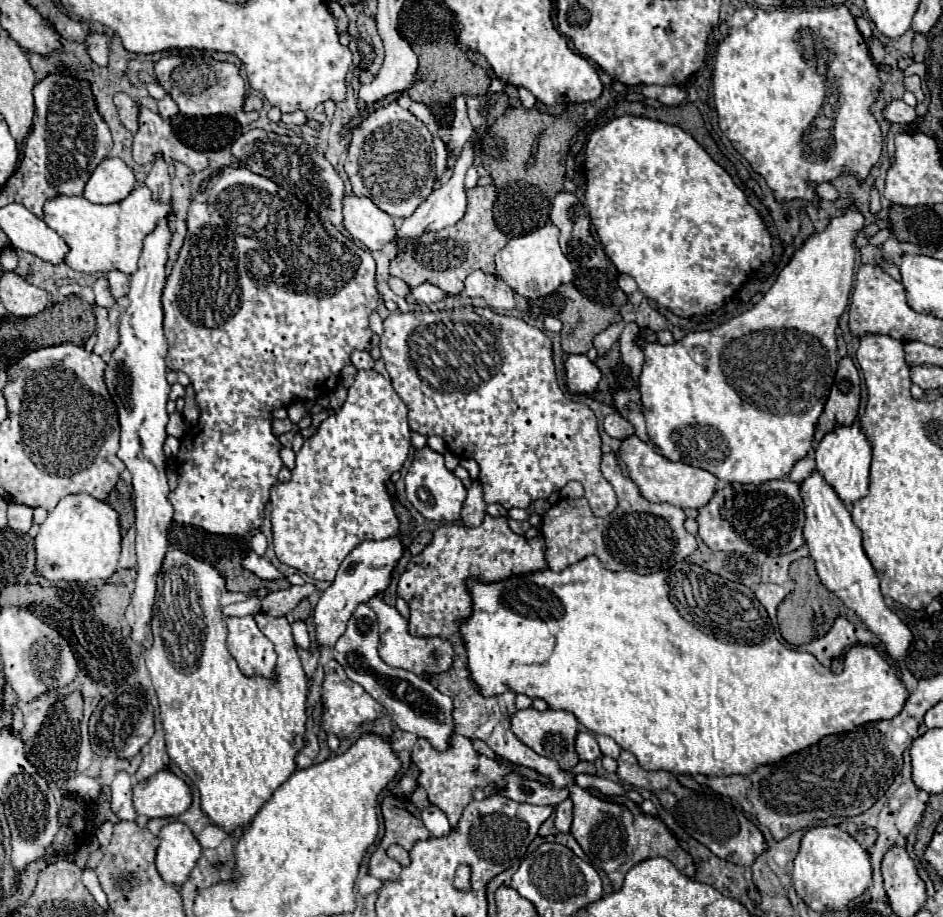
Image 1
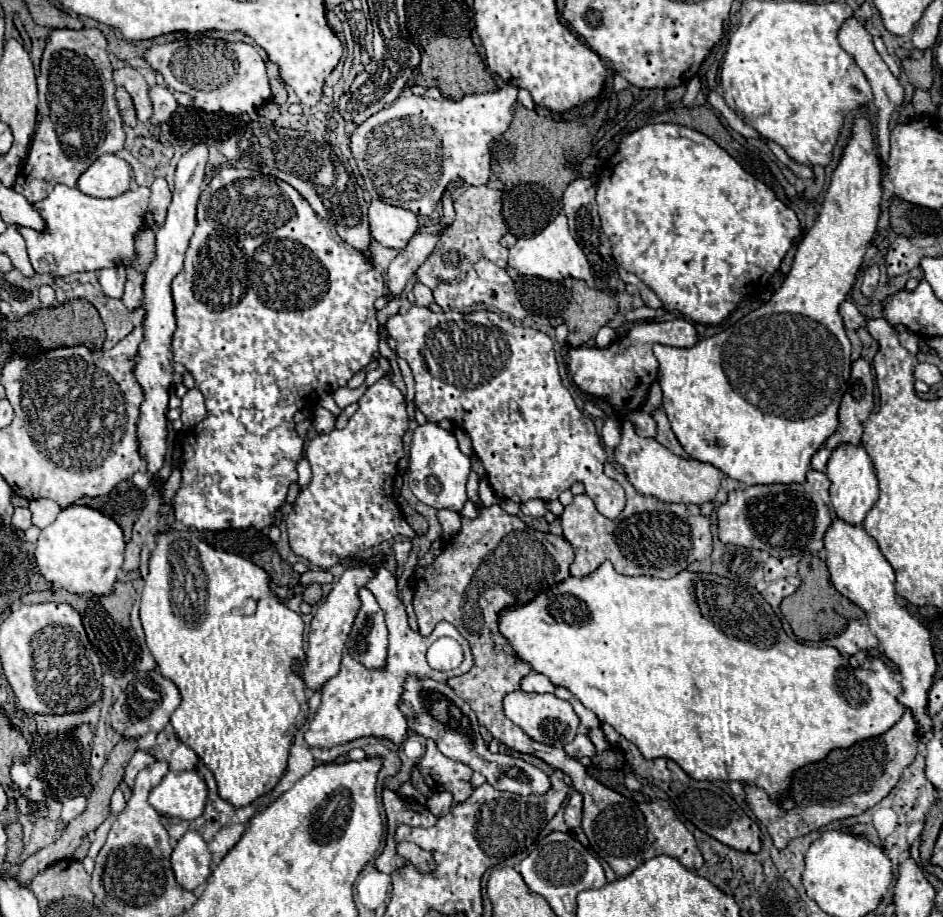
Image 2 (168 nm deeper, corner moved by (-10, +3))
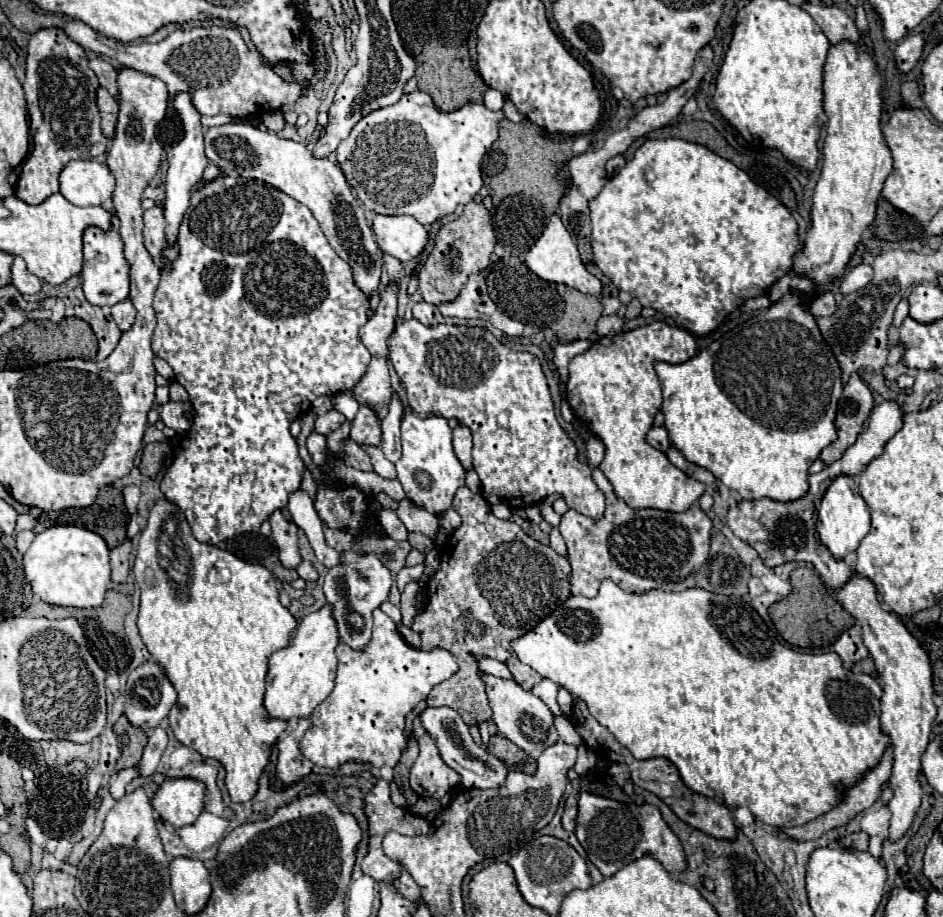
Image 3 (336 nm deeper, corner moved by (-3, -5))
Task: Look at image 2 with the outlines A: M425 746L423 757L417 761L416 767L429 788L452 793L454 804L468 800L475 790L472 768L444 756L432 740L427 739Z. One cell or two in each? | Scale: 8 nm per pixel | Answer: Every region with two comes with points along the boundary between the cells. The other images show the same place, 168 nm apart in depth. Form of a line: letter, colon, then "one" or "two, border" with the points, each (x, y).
A: one

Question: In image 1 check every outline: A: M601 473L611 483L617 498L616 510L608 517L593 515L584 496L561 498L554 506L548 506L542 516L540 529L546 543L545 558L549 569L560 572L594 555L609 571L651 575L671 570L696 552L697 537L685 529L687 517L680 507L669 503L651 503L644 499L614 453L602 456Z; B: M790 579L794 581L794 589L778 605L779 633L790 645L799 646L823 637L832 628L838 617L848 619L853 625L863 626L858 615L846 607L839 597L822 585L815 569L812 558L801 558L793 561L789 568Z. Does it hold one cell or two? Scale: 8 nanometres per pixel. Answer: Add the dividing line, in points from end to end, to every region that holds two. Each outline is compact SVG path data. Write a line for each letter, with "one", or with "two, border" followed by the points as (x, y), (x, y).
A: one
B: one

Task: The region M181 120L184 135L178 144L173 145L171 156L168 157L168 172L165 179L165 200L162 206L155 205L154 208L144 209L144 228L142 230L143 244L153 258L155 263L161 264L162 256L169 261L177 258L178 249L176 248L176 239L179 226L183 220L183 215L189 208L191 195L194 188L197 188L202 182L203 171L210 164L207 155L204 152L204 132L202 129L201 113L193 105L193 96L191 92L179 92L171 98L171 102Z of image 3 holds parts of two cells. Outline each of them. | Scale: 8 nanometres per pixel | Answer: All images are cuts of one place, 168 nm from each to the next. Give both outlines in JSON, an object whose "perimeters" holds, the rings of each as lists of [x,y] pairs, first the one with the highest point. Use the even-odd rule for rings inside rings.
{"perimeters":[[[[179,92],[171,98],[171,102],[181,120],[184,135],[183,139],[178,144],[173,145],[171,156],[168,157],[168,172],[165,179],[165,200],[162,204],[165,221],[166,221],[166,246],[163,249],[163,256],[169,261],[177,258],[178,249],[176,248],[176,239],[179,231],[179,226],[183,220],[183,215],[189,208],[191,195],[194,188],[197,188],[202,182],[203,171],[210,164],[207,155],[204,152],[204,132],[202,129],[201,113],[197,107],[193,105],[193,96],[191,92]]],[[[162,206],[144,209],[143,244],[155,263],[161,264],[163,249],[166,246],[166,221]]]]}

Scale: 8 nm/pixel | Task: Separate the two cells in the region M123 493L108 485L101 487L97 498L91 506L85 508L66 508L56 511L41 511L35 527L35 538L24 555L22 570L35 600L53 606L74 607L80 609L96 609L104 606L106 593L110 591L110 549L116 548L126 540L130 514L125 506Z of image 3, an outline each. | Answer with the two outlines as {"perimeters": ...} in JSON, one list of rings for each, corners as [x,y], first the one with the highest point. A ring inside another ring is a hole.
{"perimeters":[[[[108,485],[101,487],[97,498],[91,506],[85,508],[66,508],[56,511],[41,511],[39,519],[37,519],[37,525],[35,527],[35,533],[40,534],[47,528],[53,526],[68,525],[68,526],[80,526],[80,528],[86,528],[95,534],[99,534],[109,549],[116,548],[122,542],[126,540],[126,532],[128,523],[130,522],[130,514],[125,506],[123,493],[117,490],[117,488]]],[[[53,526],[36,534],[31,547],[22,555],[22,570],[31,585],[35,600],[53,606],[96,609],[104,606],[106,593],[110,591],[107,588],[107,584],[111,586],[110,549],[99,534],[80,526]]]]}

